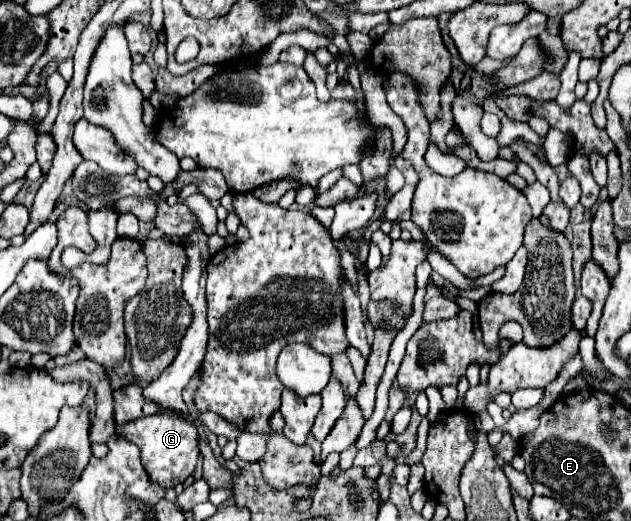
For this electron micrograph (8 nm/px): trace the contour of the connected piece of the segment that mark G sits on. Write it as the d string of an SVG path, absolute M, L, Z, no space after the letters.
M164 410L160 414L144 416L138 420L132 420L118 430L124 434L130 442L134 442L142 452L142 466L146 468L152 482L168 488L178 482L184 482L196 468L196 462L200 458L200 436L196 426L180 414L180 410Z

